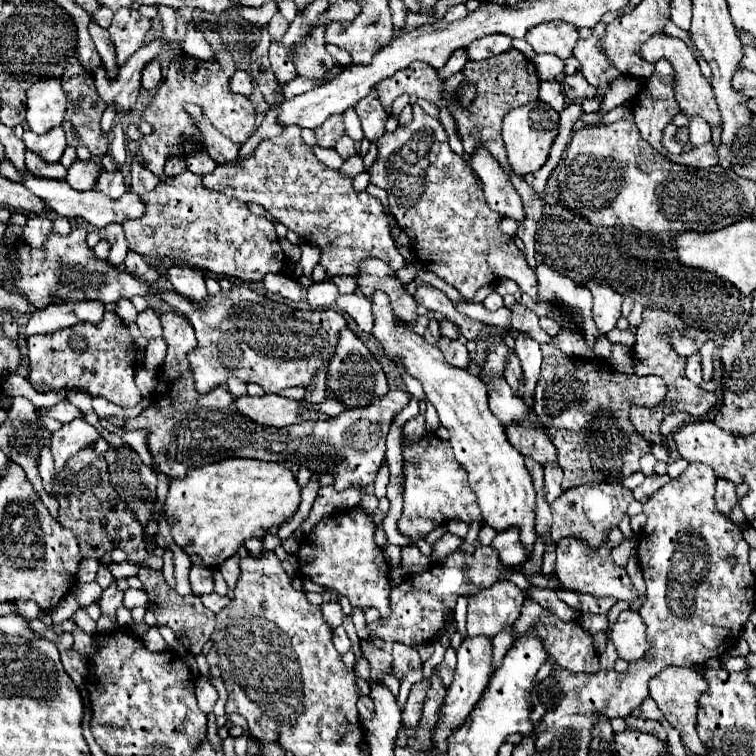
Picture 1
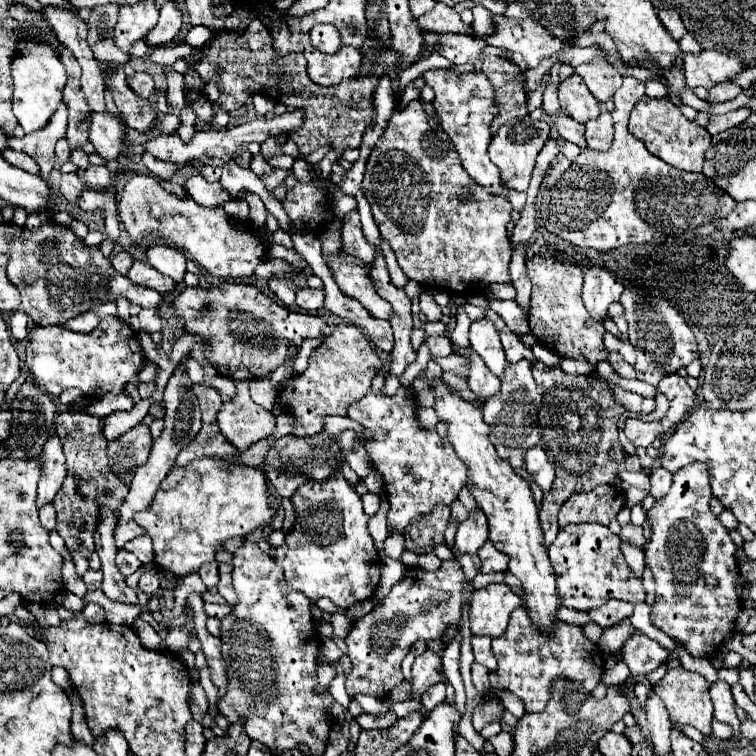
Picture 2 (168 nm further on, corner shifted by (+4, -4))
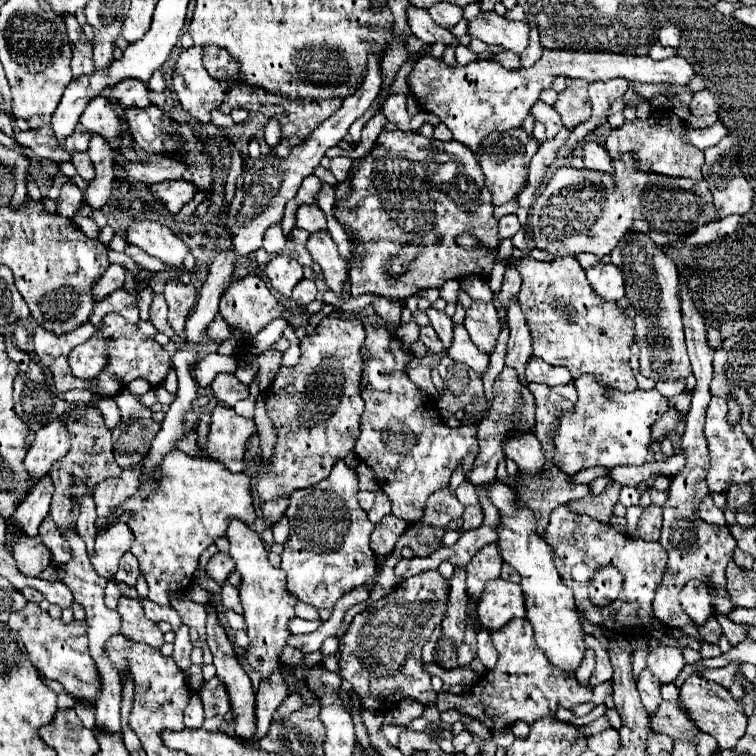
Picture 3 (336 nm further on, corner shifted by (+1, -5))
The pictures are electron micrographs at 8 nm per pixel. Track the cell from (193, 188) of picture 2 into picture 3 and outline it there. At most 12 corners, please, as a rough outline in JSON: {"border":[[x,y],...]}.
{"border":[[167,180],[151,192],[177,214],[197,186],[189,180]]}

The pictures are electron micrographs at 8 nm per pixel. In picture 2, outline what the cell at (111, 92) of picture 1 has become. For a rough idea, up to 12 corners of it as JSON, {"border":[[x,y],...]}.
{"border":[[108,113],[90,115],[88,141],[106,163],[116,161],[124,125]]}

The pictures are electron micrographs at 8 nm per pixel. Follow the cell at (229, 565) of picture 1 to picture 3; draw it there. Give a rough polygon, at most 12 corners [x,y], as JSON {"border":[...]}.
{"border":[[239,572],[221,586],[221,604],[243,614]]}

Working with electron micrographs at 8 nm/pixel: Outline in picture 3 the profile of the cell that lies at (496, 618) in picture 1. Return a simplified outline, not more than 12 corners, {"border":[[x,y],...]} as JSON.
{"border":[[489,580],[477,604],[477,618],[501,630],[525,616],[519,584]]}

